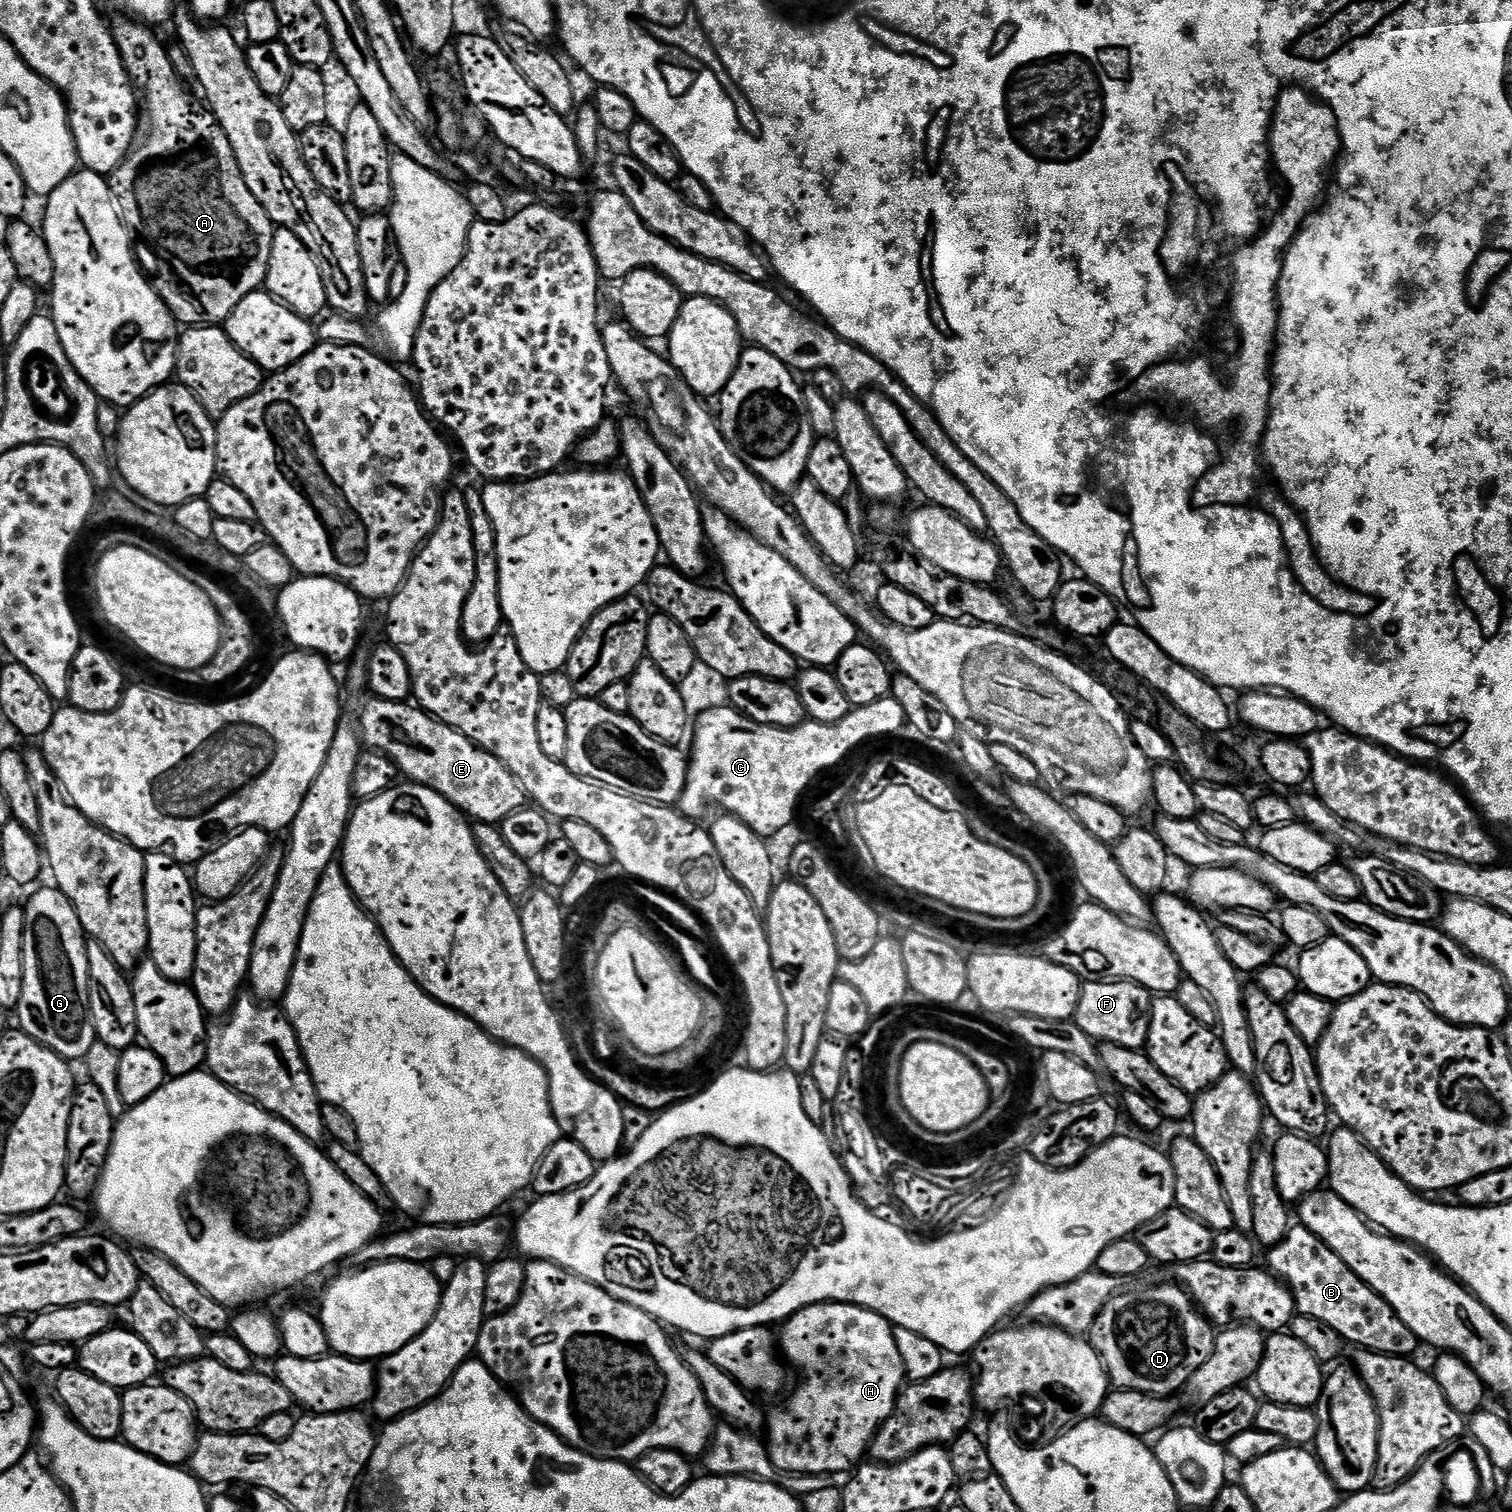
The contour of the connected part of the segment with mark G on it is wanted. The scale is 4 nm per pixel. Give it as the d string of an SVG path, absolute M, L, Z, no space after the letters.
M55 886L49 888L37 887L28 904L23 905L26 914L26 930L24 931L24 973L22 974L22 998L14 1010L14 1016L20 1019L19 1031L34 1038L42 1046L54 1050L69 1062L83 1061L90 1050L90 1046L97 1044L94 1022L90 1018L88 1005L88 963L86 950L88 940L84 928L78 922L78 914L60 889Z

